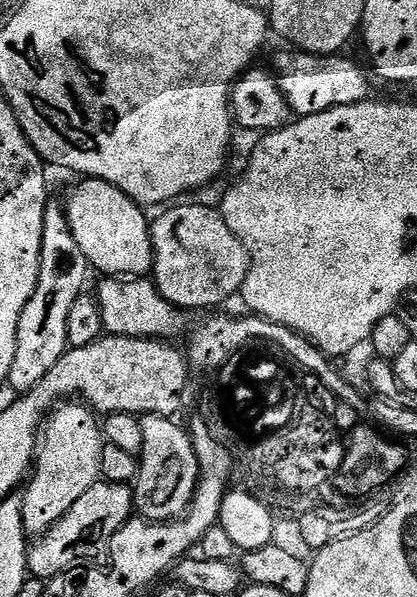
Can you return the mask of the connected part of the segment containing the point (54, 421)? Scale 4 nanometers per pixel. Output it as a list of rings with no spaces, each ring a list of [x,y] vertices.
[[[76,401],[57,406],[47,416],[34,466],[22,491],[22,521],[28,537],[45,535],[71,509],[74,501],[101,478],[102,427],[95,418],[87,406]]]

